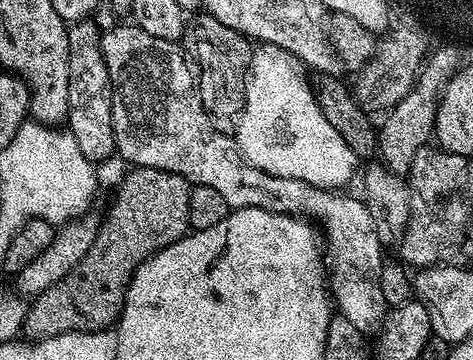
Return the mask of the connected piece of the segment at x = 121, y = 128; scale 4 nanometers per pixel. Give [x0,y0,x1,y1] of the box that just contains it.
[101,24,387,332]

